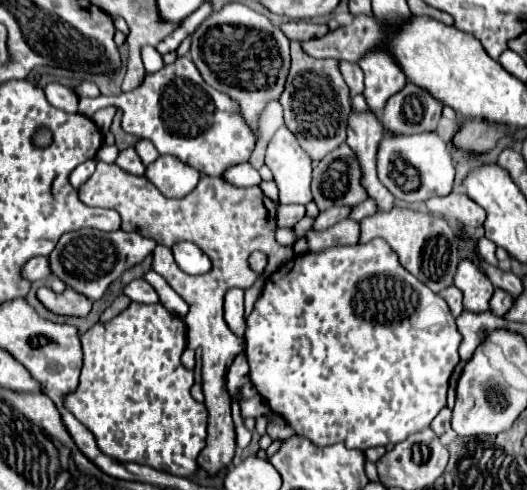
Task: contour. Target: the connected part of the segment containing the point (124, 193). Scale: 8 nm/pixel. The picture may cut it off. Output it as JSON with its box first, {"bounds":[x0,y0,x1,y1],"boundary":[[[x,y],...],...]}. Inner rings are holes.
{"bounds":[78,158,294,474],"boundary":[[[98,158],[96,172],[88,178],[86,184],[80,186],[78,194],[86,206],[116,210],[122,218],[120,228],[124,232],[136,232],[144,238],[152,238],[158,244],[164,244],[154,250],[152,270],[158,272],[166,282],[170,282],[190,306],[184,318],[188,342],[186,345],[193,350],[202,348],[202,390],[206,398],[204,404],[208,408],[208,438],[206,448],[198,456],[198,464],[210,474],[216,474],[232,462],[236,450],[236,434],[230,412],[230,394],[226,390],[226,374],[234,356],[244,350],[244,340],[238,338],[224,322],[224,294],[230,288],[244,288],[244,274],[254,274],[248,268],[248,256],[252,252],[260,250],[268,256],[268,264],[262,272],[264,278],[270,278],[272,272],[280,268],[284,258],[294,258],[292,248],[280,246],[274,238],[274,208],[278,206],[264,204],[264,192],[260,190],[260,186],[238,188],[222,178],[212,178],[206,174],[200,178],[198,186],[194,188],[194,194],[180,200],[168,200],[160,194],[160,190],[156,190],[156,186],[146,176],[130,176],[116,164],[106,164]],[[180,240],[192,240],[196,246],[200,246],[200,250],[208,254],[208,258],[212,260],[210,272],[188,278],[188,274],[184,274],[178,268],[178,264],[172,258],[172,252],[166,246],[172,246]]]}

